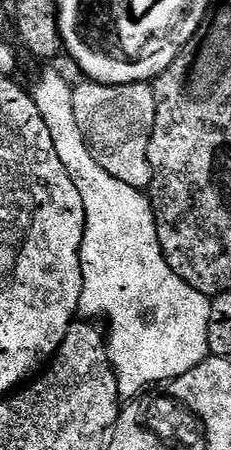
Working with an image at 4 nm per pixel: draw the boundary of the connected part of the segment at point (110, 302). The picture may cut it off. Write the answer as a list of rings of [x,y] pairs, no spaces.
[[[46,70],[32,89],[32,97],[36,108],[40,108],[40,116],[44,116],[44,124],[48,124],[48,132],[52,132],[52,144],[56,144],[56,156],[60,156],[60,164],[64,164],[68,176],[72,176],[72,184],[76,184],[76,192],[80,192],[80,200],[84,200],[86,231],[82,241],[82,291],[78,313],[86,320],[106,318],[106,347],[116,376],[119,399],[137,399],[142,396],[138,394],[144,393],[149,386],[173,382],[184,376],[184,372],[192,372],[192,368],[199,366],[205,358],[211,357],[208,344],[211,299],[196,292],[196,288],[184,284],[184,280],[172,272],[168,260],[162,255],[149,197],[143,191],[124,184],[124,180],[108,176],[108,172],[96,164],[80,132],[80,124],[76,124],[74,86],[66,83],[64,75]]]

